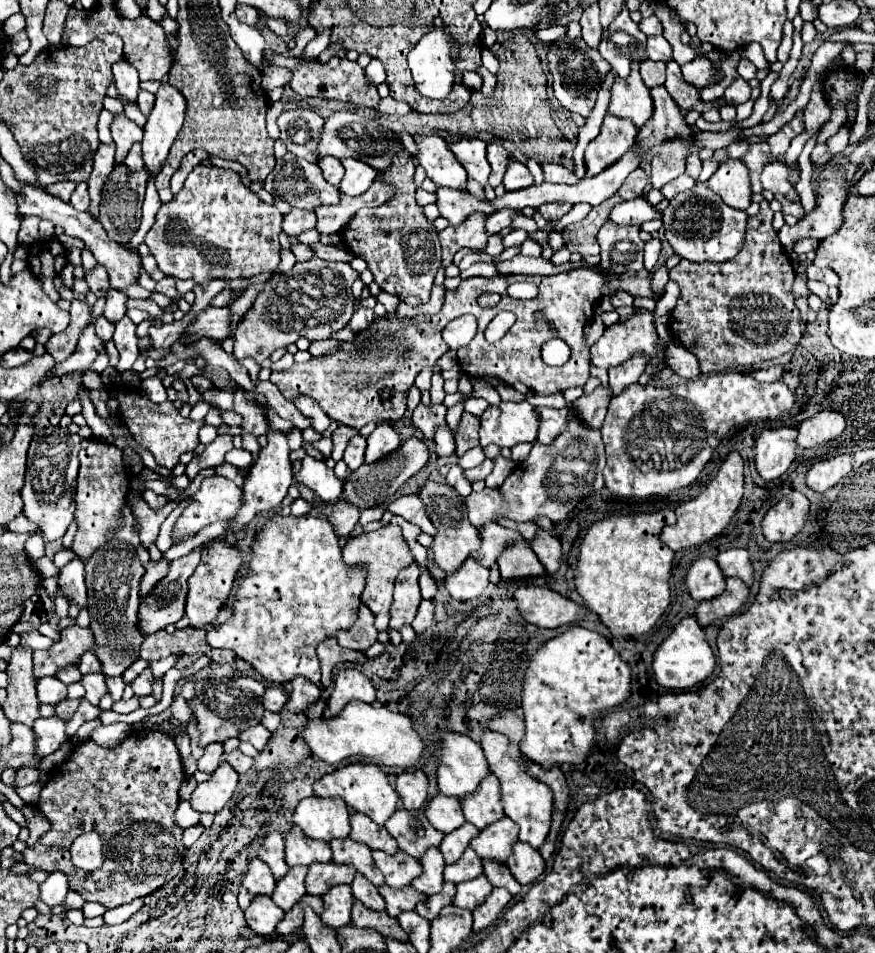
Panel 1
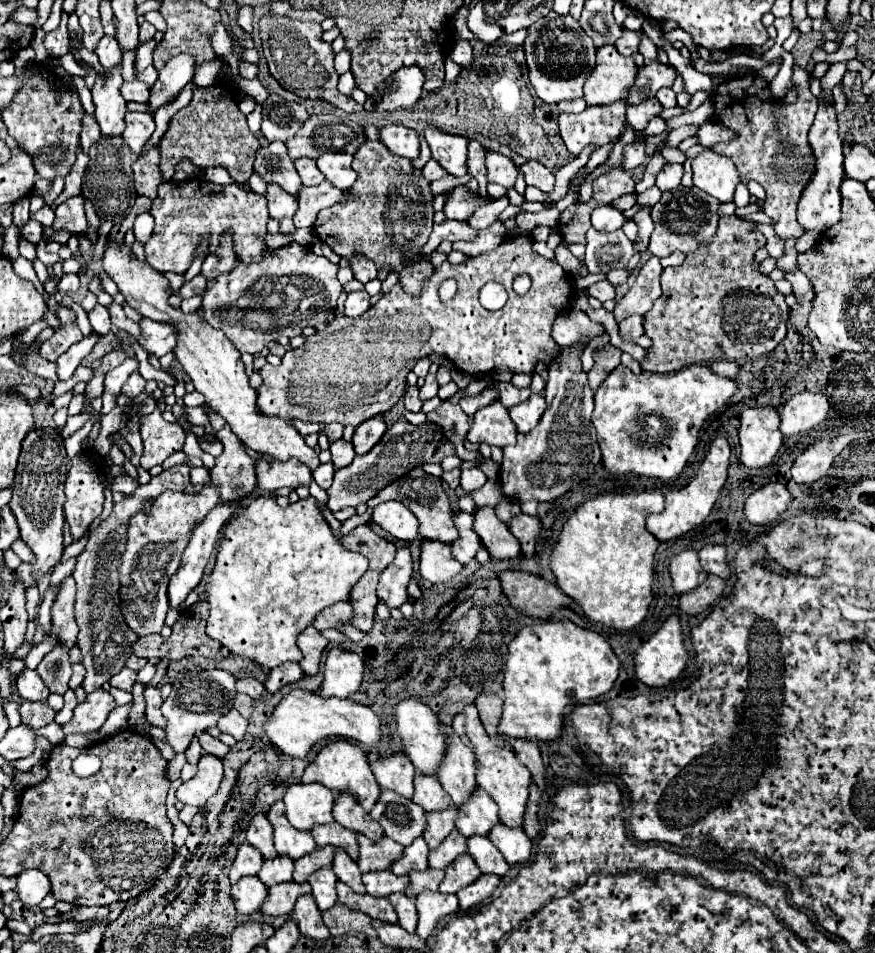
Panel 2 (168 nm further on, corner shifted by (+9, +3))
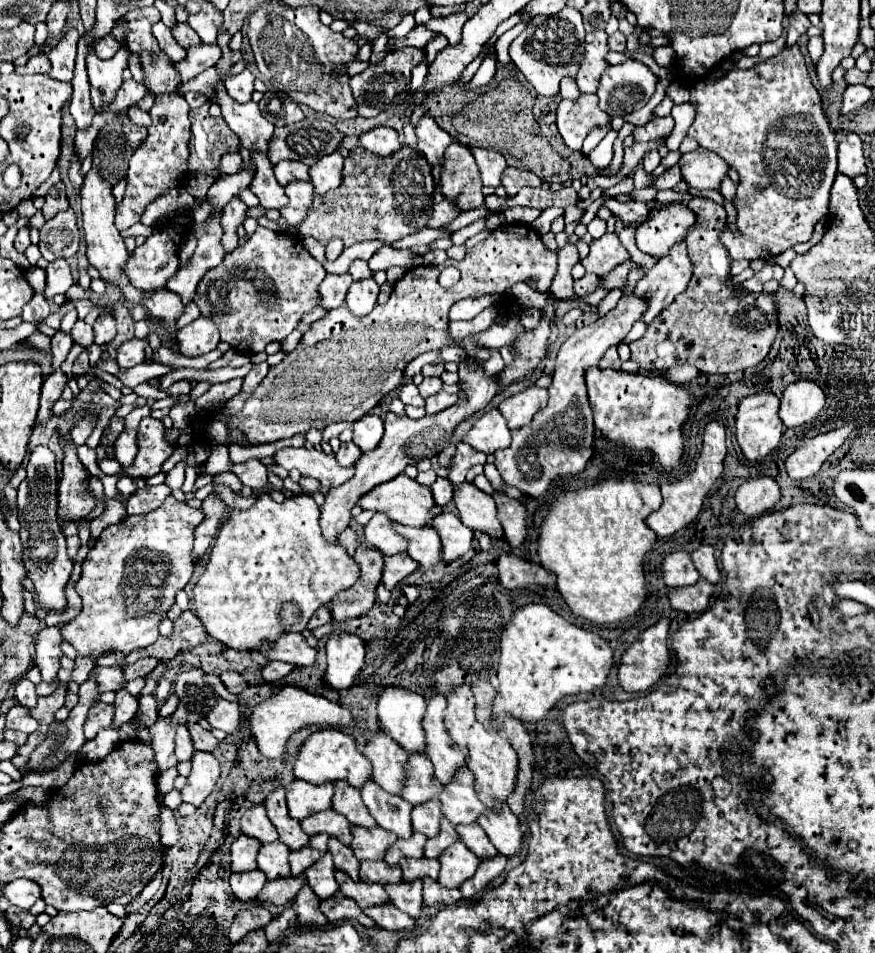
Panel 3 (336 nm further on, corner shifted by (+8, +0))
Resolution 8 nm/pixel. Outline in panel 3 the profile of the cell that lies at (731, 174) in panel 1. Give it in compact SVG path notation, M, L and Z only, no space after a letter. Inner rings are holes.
M703 147L681 155L679 167L683 179L699 191L717 191L721 187L721 179L729 169L729 165L719 155Z

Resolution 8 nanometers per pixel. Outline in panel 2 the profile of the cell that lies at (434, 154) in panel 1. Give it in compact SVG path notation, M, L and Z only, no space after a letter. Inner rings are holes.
M388 124L382 128L380 140L396 156L406 156L410 160L416 160L420 156L420 134L412 128Z

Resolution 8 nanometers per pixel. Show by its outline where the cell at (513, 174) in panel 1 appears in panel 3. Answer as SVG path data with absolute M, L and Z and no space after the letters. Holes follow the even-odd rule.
M471 149L479 173L481 173L481 181L483 185L491 185L491 187L499 187L501 185L501 173L507 167L505 157L497 151L489 151L489 149Z

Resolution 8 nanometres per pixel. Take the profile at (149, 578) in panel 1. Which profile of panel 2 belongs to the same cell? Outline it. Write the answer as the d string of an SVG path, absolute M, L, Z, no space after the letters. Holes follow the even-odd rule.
M192 468L190 474L190 492L166 492L154 500L150 514L134 514L130 520L126 552L122 554L120 568L120 600L126 624L138 636L156 634L164 626L164 616L168 612L168 580L180 566L180 556L190 542L194 526L220 502L218 486L210 484L206 468ZM196 486L200 486L198 492L194 490Z

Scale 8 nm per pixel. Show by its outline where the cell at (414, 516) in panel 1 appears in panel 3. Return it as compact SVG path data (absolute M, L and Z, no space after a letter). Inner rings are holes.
M375 513L371 521L363 527L363 541L379 549L387 557L407 549L407 539L391 529L391 519L385 513Z

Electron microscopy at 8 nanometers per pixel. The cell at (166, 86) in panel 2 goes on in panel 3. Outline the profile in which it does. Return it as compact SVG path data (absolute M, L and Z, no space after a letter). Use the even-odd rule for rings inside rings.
M199 43L195 47L189 47L187 49L187 59L181 61L181 63L175 63L175 67L181 73L181 79L189 81L191 77L195 77L195 75L203 73L205 69L213 67L219 61L219 57L221 57L219 45Z

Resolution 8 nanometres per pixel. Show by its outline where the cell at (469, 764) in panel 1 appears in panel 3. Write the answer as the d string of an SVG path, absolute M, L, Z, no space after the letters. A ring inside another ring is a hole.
M383 687L377 701L377 717L381 729L387 731L405 751L425 751L425 731L421 719L425 713L423 695L399 687Z

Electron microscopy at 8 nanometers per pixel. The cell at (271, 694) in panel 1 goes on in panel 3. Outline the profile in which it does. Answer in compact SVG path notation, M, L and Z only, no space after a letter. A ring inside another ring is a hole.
M225 671L225 673L221 673L219 677L221 677L223 685L225 685L231 693L235 693L235 695L239 695L239 693L247 687L247 683L243 681L243 677L241 677L239 673L235 673L235 671Z

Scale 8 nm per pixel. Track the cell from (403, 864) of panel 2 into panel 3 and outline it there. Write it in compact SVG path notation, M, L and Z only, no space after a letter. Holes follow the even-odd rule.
M413 833L411 839L397 839L389 849L387 849L387 855L385 855L385 861L389 865L395 865L399 863L401 857L411 857L411 859L421 859L423 857L423 845L425 845L427 837L425 835L419 835L419 833Z

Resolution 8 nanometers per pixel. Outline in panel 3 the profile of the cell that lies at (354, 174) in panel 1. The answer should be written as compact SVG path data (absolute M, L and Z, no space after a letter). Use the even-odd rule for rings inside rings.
M339 151L321 157L313 167L309 167L309 177L311 177L315 193L323 195L329 189L339 187L341 169L343 169L343 155Z

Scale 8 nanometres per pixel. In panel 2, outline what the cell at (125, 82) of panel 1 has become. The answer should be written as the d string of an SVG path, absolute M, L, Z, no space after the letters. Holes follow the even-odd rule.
M104 36L96 48L96 54L100 58L100 64L106 68L106 70L114 70L120 66L122 62L122 50L118 46L118 42L110 36Z

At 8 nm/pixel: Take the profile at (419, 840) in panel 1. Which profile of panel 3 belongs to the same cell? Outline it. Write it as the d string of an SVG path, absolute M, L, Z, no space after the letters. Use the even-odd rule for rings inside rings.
M371 779L361 787L361 797L379 827L393 831L401 839L407 839L413 833L411 817L409 817L413 809L411 803L407 803L399 795L391 795L383 791Z

